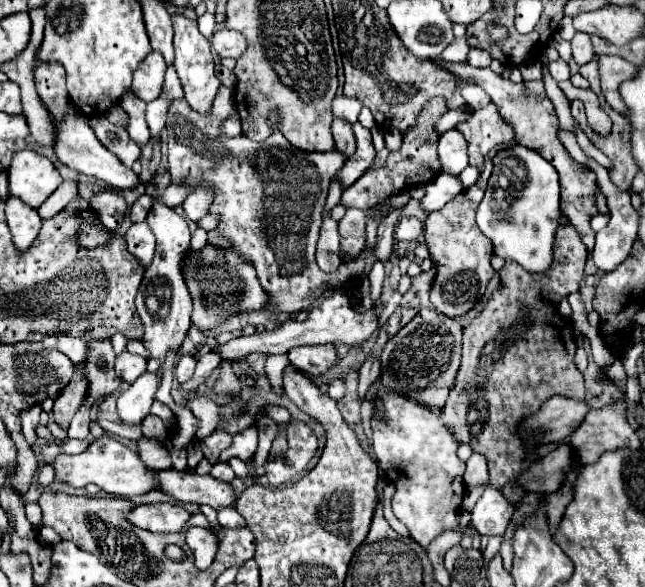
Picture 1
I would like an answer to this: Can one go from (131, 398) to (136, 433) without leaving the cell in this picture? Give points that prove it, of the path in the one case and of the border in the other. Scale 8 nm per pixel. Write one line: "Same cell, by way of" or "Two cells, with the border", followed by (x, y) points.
Two cells, with the border (118, 393), (118, 417), (120, 417), (120, 419), (124, 423), (126, 423), (126, 425), (142, 424)

